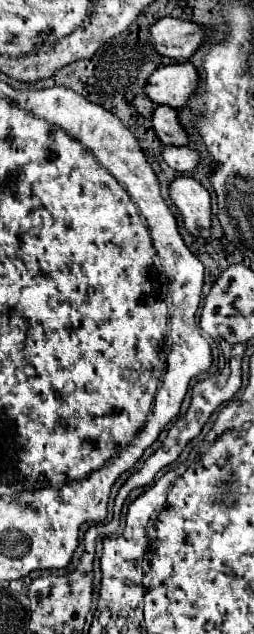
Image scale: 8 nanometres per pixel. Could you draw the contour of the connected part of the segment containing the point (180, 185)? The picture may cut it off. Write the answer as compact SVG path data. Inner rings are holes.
M176 177L170 199L184 217L184 227L200 239L210 237L210 193L192 177Z

